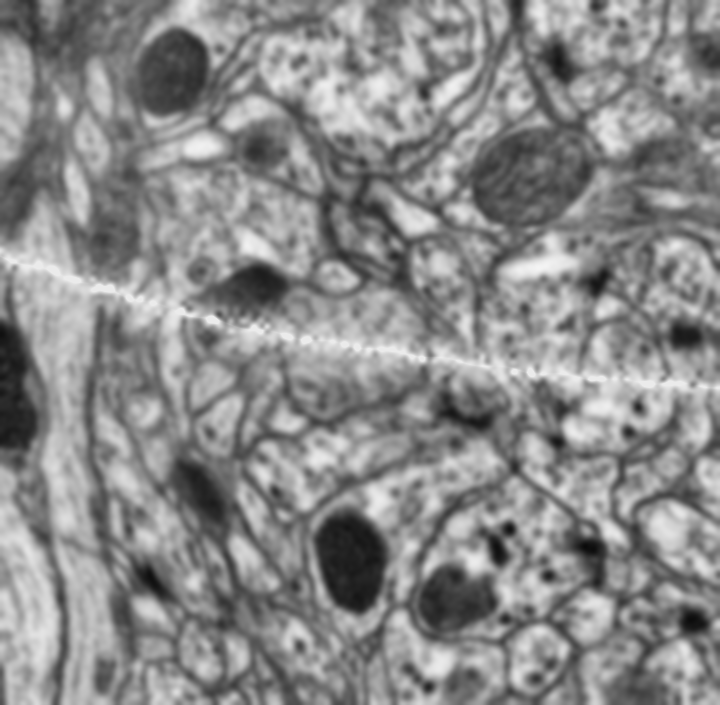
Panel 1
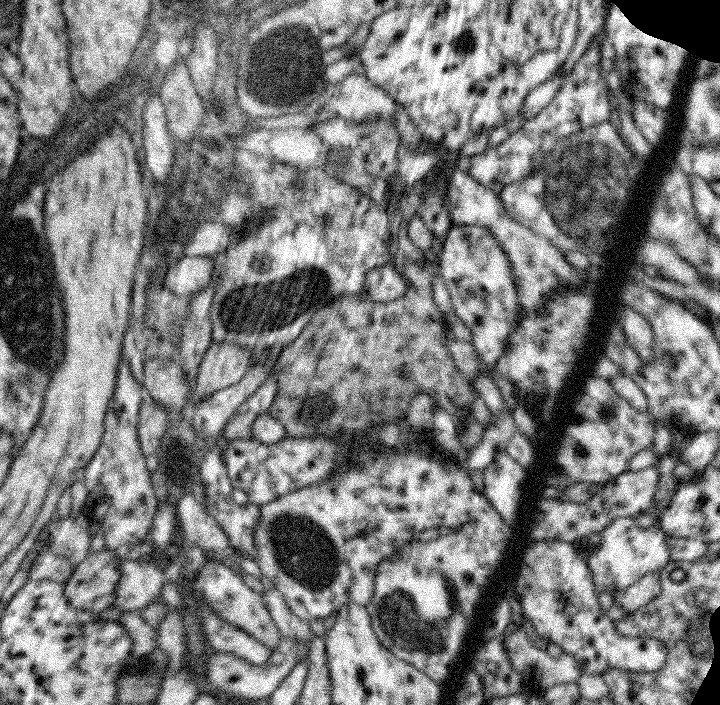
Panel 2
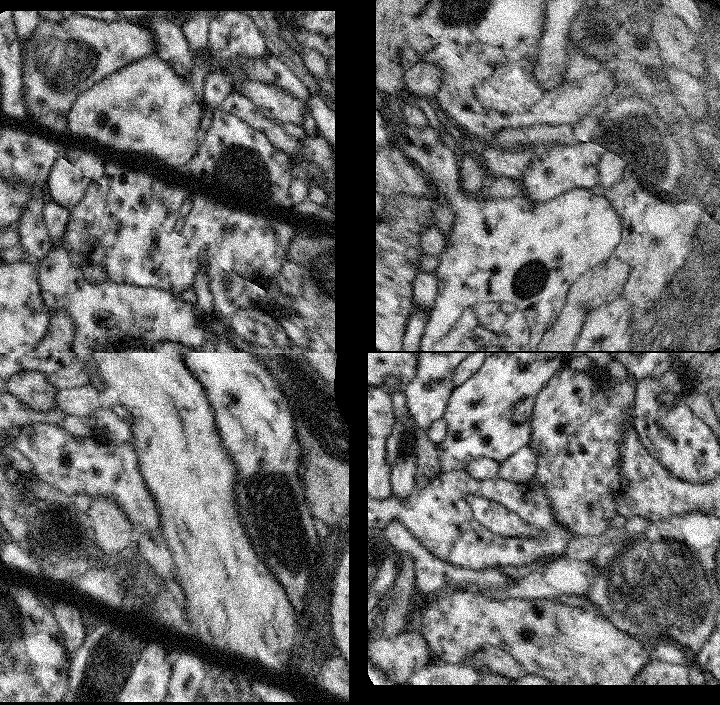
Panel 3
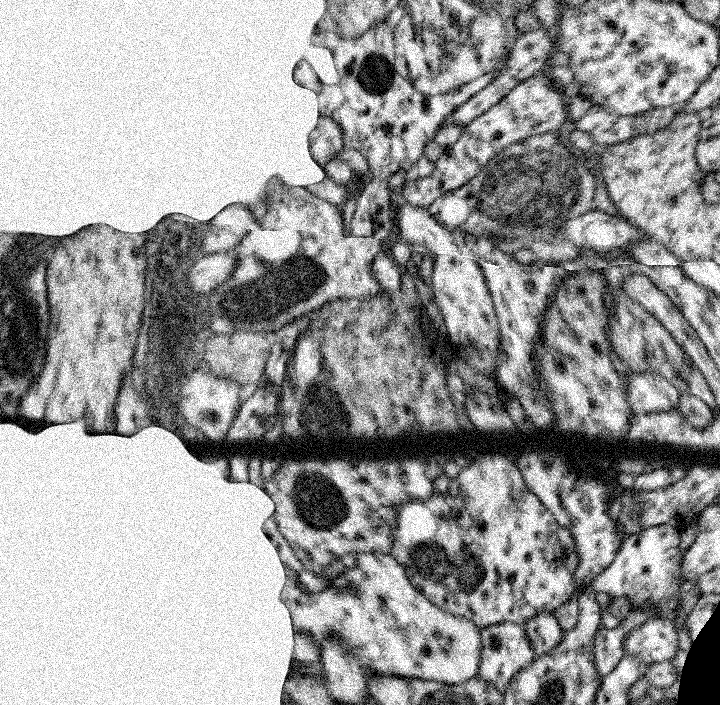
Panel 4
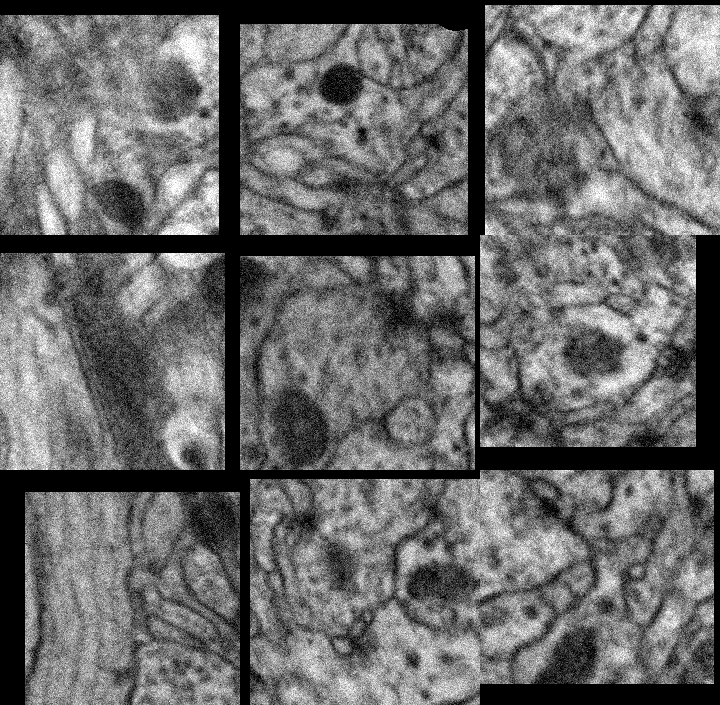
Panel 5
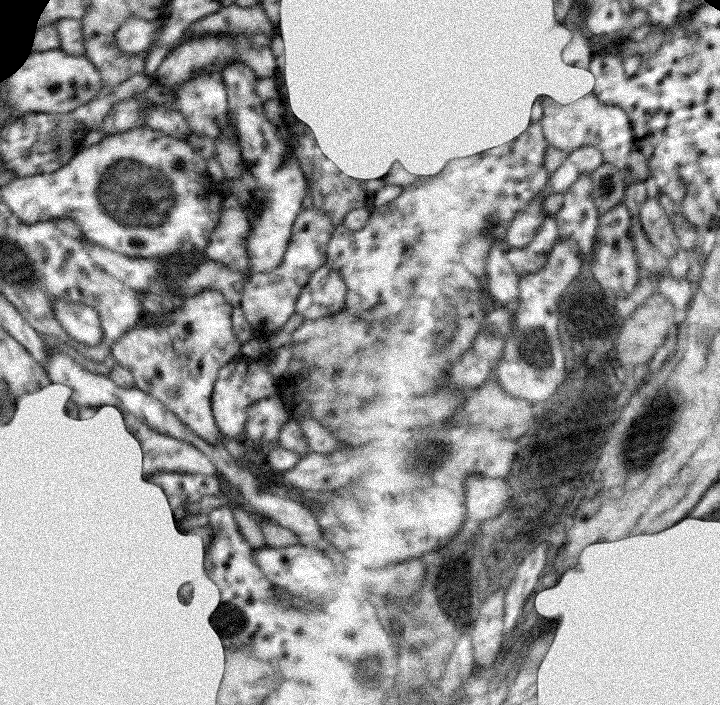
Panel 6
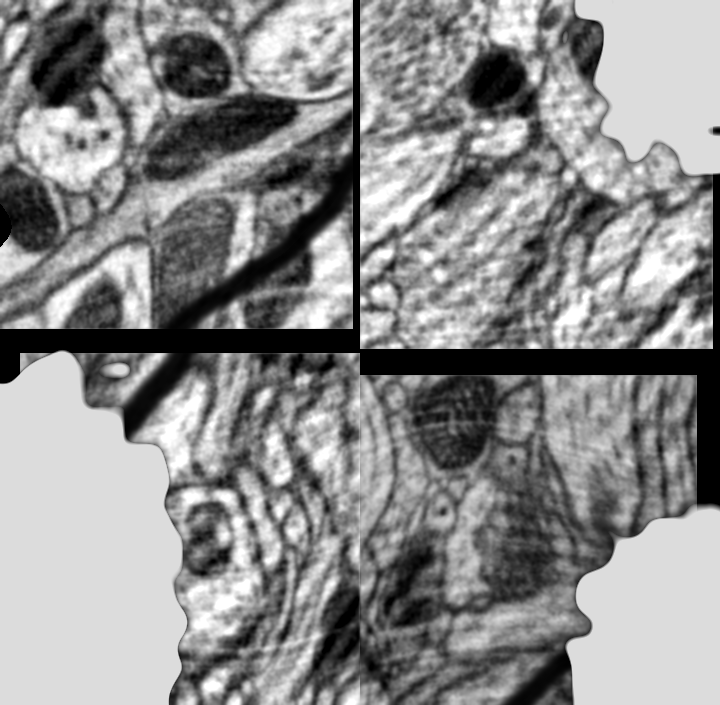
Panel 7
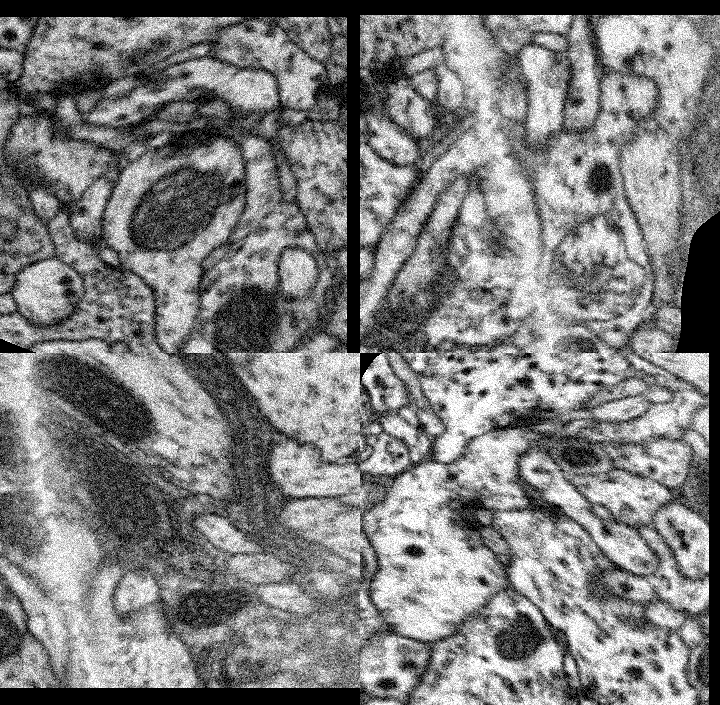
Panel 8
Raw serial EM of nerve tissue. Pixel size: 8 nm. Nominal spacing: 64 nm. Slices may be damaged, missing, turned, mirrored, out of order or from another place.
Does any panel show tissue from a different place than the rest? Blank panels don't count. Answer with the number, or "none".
7

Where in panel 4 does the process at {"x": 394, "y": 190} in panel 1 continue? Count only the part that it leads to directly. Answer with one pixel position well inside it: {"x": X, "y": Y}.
{"x": 517, "y": 273}

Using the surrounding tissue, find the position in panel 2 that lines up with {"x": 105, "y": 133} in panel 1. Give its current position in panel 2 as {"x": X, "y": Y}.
{"x": 197, "y": 91}

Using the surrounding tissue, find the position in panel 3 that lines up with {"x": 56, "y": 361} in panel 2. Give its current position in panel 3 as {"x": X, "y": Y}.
{"x": 225, "y": 493}

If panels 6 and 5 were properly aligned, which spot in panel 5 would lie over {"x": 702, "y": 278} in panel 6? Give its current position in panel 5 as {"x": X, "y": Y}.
{"x": 126, "y": 602}

